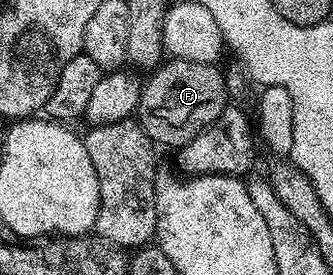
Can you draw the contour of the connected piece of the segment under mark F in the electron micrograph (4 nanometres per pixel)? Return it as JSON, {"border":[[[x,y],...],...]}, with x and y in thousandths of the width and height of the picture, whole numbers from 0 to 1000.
{"border":[[[508,211],[441,276],[447,287],[420,324],[420,375],[408,389],[405,429],[459,524],[483,538],[547,538],[643,440],[655,440],[691,375],[673,273],[655,247],[634,229]]]}

